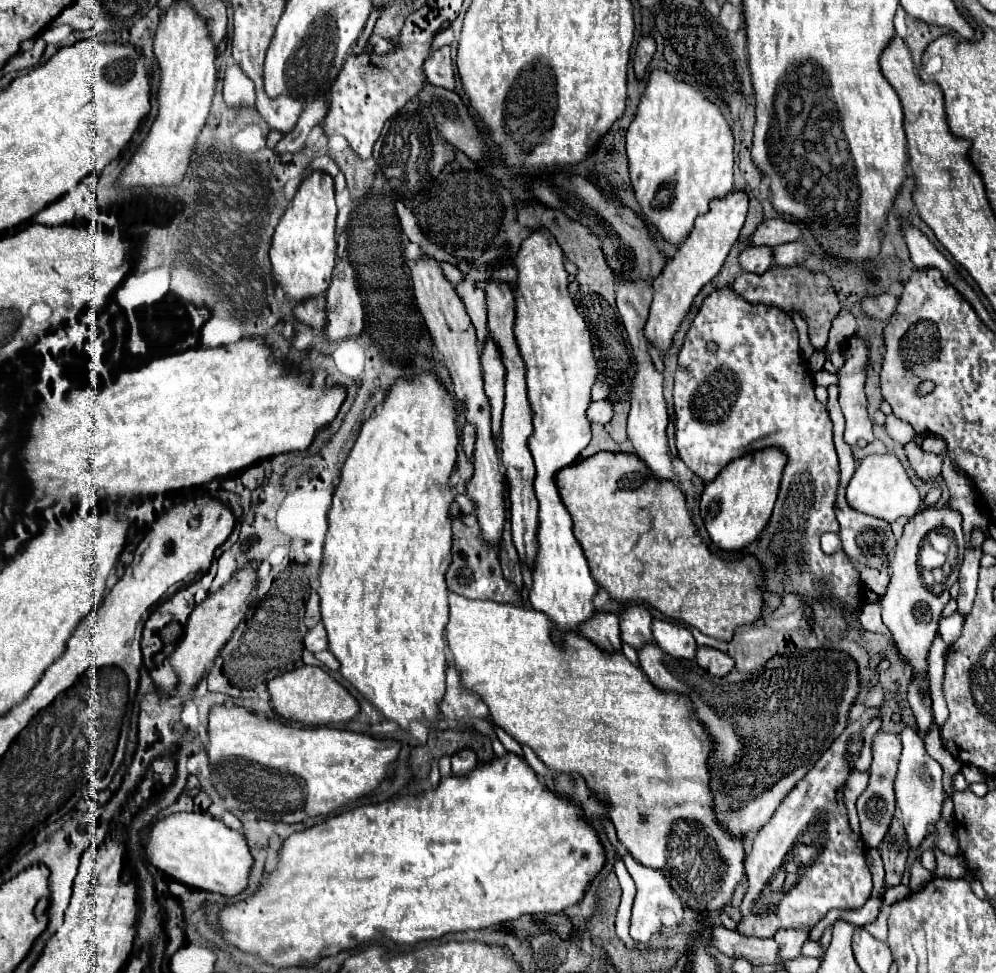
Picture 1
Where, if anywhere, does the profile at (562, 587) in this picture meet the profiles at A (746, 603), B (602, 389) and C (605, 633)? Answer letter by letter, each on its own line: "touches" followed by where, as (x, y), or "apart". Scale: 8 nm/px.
A: touches (572, 522)
B: touches (591, 389)
C: touches (585, 621)

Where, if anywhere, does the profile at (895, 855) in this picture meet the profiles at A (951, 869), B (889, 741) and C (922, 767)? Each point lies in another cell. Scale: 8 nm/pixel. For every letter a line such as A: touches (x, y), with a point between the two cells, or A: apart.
A: apart
B: touches (887, 830)
C: touches (904, 831)

